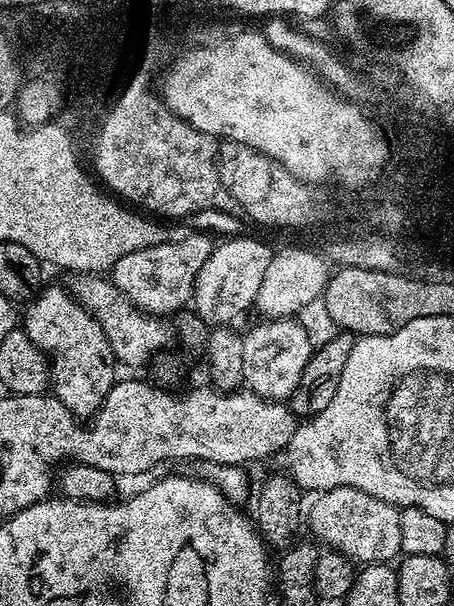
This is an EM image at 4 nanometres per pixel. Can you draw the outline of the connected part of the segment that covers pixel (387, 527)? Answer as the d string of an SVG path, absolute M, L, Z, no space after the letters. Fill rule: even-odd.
M338 487L332 491L325 491L316 499L319 500L312 507L310 504L306 512L305 523L306 526L311 526L312 533L316 535L314 538L324 548L338 551L356 565L391 563L400 558L400 508L352 487Z

